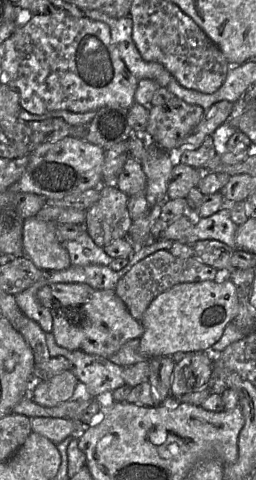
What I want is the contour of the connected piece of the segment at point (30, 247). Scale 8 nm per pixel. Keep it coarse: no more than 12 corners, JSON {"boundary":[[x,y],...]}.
{"boundary":[[24,220],[24,255],[39,269],[72,265],[56,226]]}

